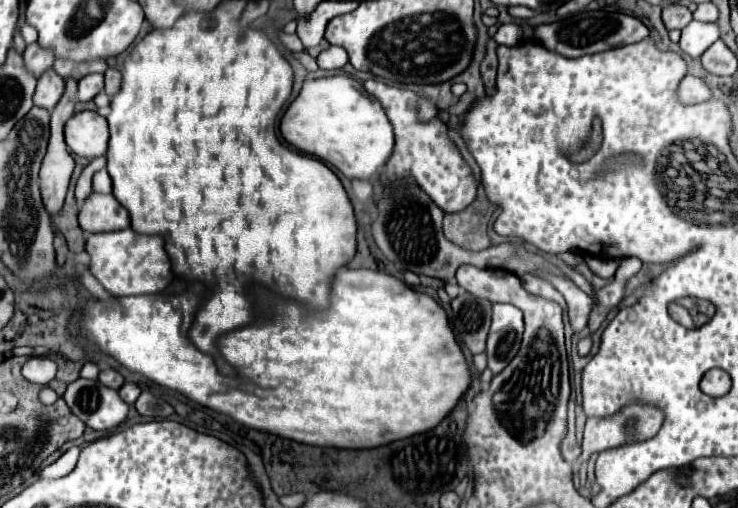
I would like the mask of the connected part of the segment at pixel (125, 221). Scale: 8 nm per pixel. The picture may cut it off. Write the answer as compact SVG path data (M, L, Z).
M91 193L79 211L79 225L87 233L121 231L129 227L129 213L113 195Z

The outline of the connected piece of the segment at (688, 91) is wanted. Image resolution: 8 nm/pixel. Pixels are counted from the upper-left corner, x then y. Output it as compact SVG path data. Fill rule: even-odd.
M687 75L681 85L679 85L679 99L683 103L701 103L701 101L709 101L711 99L711 89L705 85L703 79Z

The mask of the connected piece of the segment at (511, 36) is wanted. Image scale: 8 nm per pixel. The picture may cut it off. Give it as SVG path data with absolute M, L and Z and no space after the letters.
M507 23L497 29L497 43L499 45L517 45L521 39L521 27L517 23Z

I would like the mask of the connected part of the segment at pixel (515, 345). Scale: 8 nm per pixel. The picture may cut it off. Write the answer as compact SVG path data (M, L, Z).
M493 305L493 323L487 339L489 369L501 373L517 355L523 335L523 313L515 305Z

